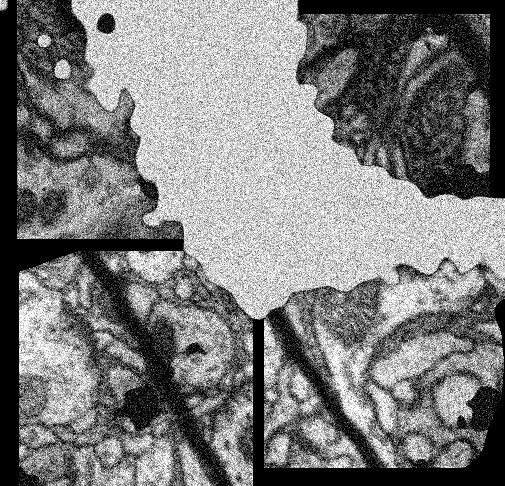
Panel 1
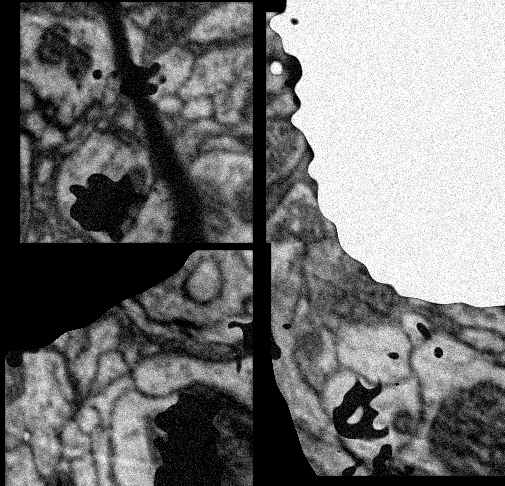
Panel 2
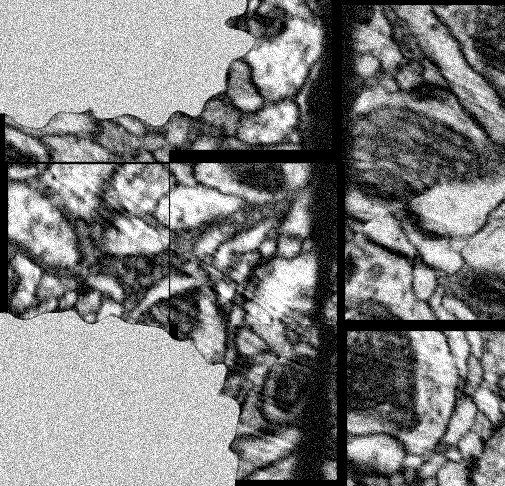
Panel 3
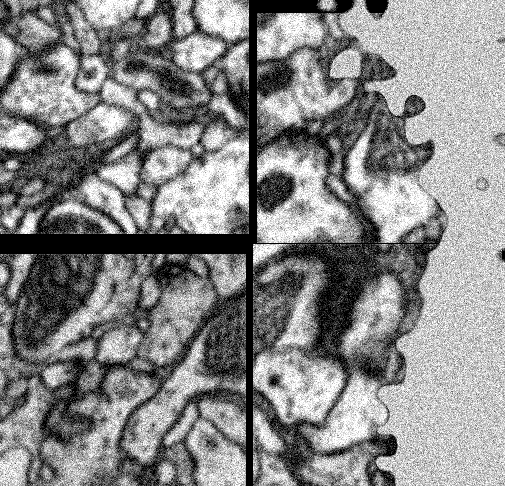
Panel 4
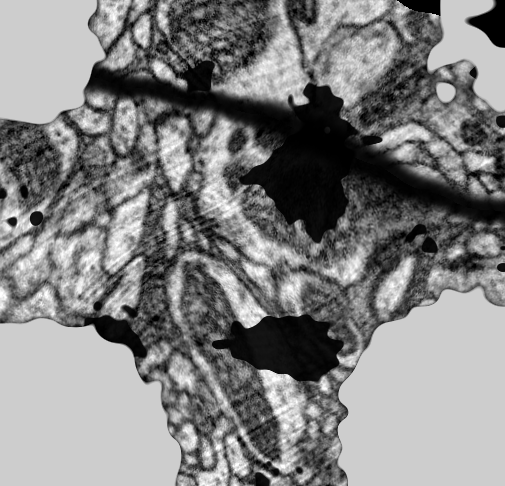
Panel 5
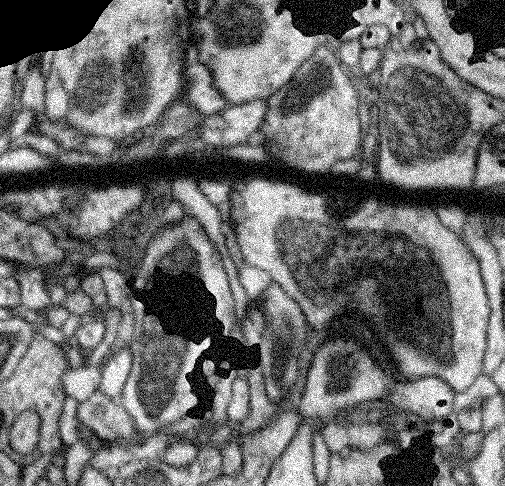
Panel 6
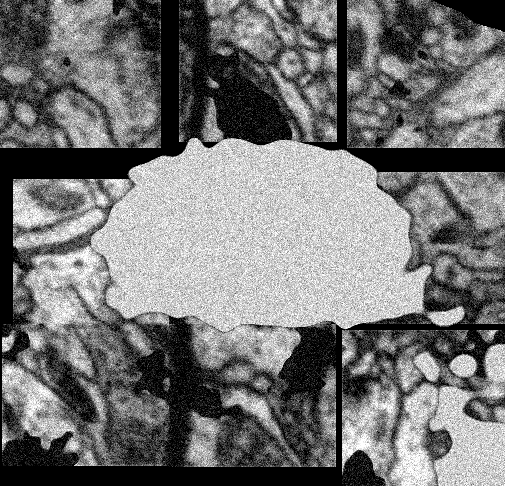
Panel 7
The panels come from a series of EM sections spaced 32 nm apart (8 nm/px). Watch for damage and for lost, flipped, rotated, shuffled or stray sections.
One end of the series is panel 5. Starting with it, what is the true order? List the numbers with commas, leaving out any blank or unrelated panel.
5, 3, 6, 2, 1, 4, 7

